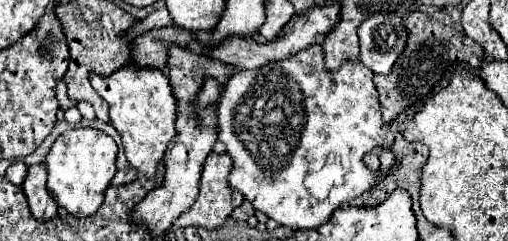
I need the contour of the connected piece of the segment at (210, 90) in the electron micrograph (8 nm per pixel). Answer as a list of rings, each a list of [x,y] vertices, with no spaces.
[[[205,79],[203,89],[197,95],[197,107],[207,107],[207,105],[215,103],[219,99],[219,95],[221,95],[219,83],[215,79]]]

